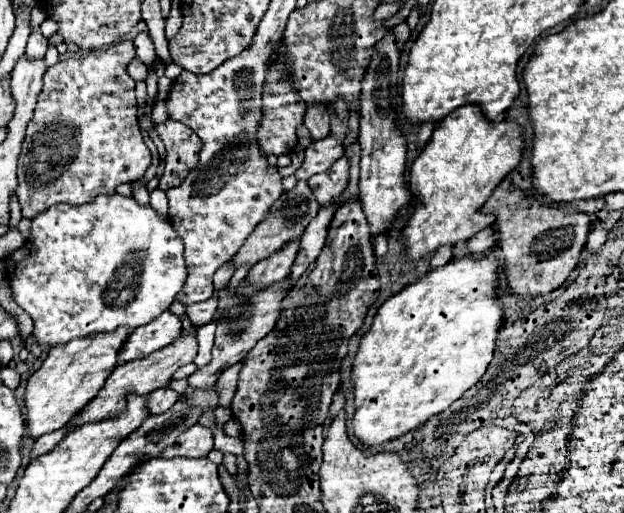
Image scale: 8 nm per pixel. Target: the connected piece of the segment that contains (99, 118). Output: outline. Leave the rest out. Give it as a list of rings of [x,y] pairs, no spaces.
[[[120,41],[120,43],[110,45],[106,49],[90,51],[86,55],[78,55],[78,57],[70,57],[70,59],[60,59],[54,67],[50,67],[46,71],[44,81],[42,81],[42,93],[38,95],[34,117],[28,123],[24,145],[22,145],[22,153],[20,153],[20,161],[18,161],[18,191],[16,191],[16,197],[18,197],[20,205],[22,205],[22,217],[24,219],[34,219],[38,213],[50,209],[52,205],[60,205],[60,203],[68,203],[68,205],[92,203],[96,195],[112,195],[112,193],[116,193],[116,187],[120,183],[132,183],[132,181],[144,177],[146,169],[152,165],[152,153],[146,147],[144,137],[142,137],[140,127],[138,127],[138,109],[136,109],[136,97],[134,97],[134,85],[136,83],[126,73],[126,65],[130,63],[130,59],[134,55],[136,55],[136,51],[134,51],[132,41]]]

